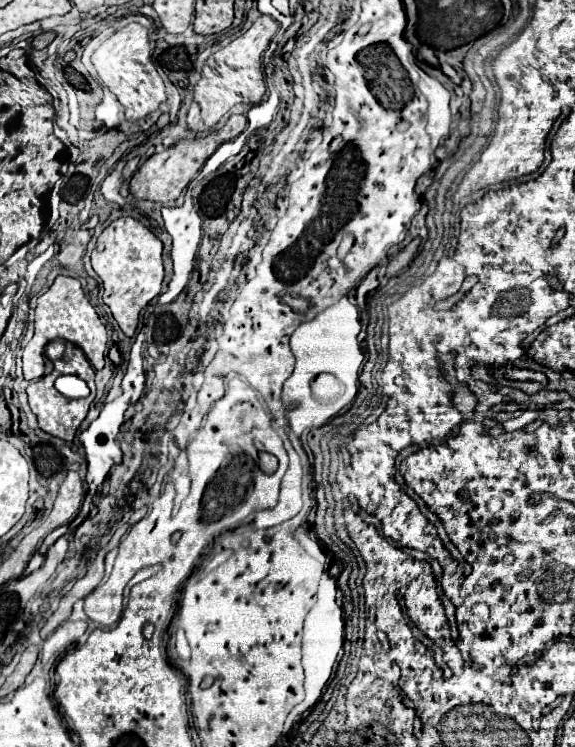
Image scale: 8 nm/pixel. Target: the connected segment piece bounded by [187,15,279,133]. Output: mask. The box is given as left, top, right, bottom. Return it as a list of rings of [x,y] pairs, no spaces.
[[[261,15],[249,31],[245,31],[241,37],[231,41],[227,47],[211,55],[203,67],[203,75],[199,83],[193,89],[193,103],[187,113],[187,127],[195,133],[209,133],[221,119],[223,115],[239,103],[245,105],[257,105],[265,97],[267,85],[263,77],[263,53],[269,47],[273,35],[277,33],[279,23],[271,19],[269,15]]]

